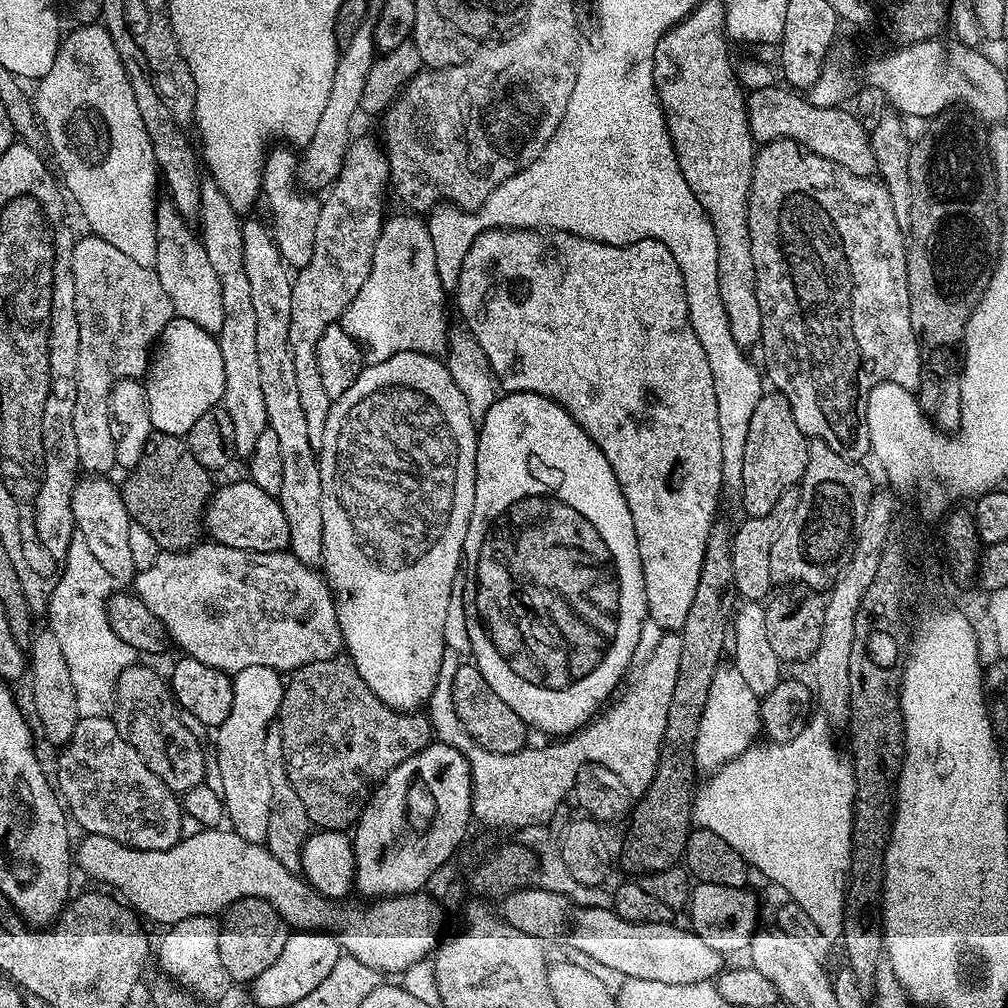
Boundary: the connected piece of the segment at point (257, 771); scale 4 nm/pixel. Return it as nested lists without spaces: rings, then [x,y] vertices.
[[[246,666],[232,676],[234,702],[226,722],[215,729],[216,768],[220,771],[219,791],[222,793],[227,823],[231,831],[255,844],[264,844],[266,826],[270,826],[270,774],[266,771],[266,734],[273,727],[284,697],[286,680],[270,666]]]

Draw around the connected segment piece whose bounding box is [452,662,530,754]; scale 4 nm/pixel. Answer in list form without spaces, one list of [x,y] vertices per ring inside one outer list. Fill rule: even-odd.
[[[460,663],[454,674],[452,693],[454,694],[454,710],[460,720],[460,725],[478,746],[494,754],[514,754],[523,750],[529,743],[528,725],[522,722],[522,718],[518,718],[518,714],[514,714],[514,710],[510,710],[506,702],[502,702],[502,698],[498,698],[498,694],[494,694],[494,690],[490,690],[490,682],[482,678],[475,663]]]

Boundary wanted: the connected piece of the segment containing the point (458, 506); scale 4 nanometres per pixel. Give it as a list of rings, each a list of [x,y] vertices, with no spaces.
[[[400,352],[394,354],[393,357],[385,360],[378,360],[369,363],[361,368],[356,381],[350,386],[350,390],[346,390],[337,400],[332,402],[332,409],[326,418],[326,430],[322,434],[322,438],[318,441],[318,459],[321,470],[322,482],[322,517],[325,523],[322,526],[322,542],[324,543],[324,559],[322,563],[322,572],[328,581],[331,599],[334,601],[334,624],[340,627],[338,633],[339,639],[342,641],[343,647],[346,649],[347,659],[358,670],[358,674],[362,678],[362,682],[366,682],[366,686],[370,686],[370,690],[374,690],[374,694],[378,694],[378,698],[382,698],[382,702],[386,702],[386,706],[390,706],[399,712],[416,712],[423,709],[429,698],[432,696],[434,686],[438,682],[438,674],[442,666],[442,654],[444,653],[444,627],[446,626],[446,606],[450,606],[450,590],[453,584],[457,583],[458,573],[462,568],[462,553],[464,543],[466,542],[466,530],[470,526],[470,514],[474,510],[474,486],[476,485],[476,438],[478,435],[478,424],[470,418],[470,410],[466,410],[466,397],[462,394],[462,390],[458,390],[458,386],[454,386],[454,378],[450,378],[450,370],[447,363],[443,359],[428,356],[426,353],[418,352]]]

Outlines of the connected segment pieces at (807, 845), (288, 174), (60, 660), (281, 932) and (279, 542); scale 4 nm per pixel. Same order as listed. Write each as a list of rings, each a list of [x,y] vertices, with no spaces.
[[[816,714],[800,733],[784,744],[755,742],[732,761],[713,771],[708,781],[697,787],[692,798],[692,823],[714,830],[753,869],[789,892],[791,903],[809,910],[844,907],[844,890],[848,886],[848,859],[852,853],[852,807],[856,779],[851,763],[840,757],[832,741],[833,725]]]
[[[273,147],[264,157],[264,173],[260,187],[263,195],[276,196],[269,206],[268,212],[272,215],[270,231],[273,240],[276,241],[280,256],[289,269],[299,270],[305,268],[314,254],[314,229],[318,226],[318,214],[320,213],[321,201],[315,200],[315,195],[305,194],[303,191],[296,192],[298,181],[296,178],[296,166],[298,156],[291,147]]]
[[[51,630],[37,631],[31,637],[30,664],[32,660],[32,708],[36,711],[36,720],[44,731],[44,736],[55,746],[63,746],[68,743],[74,734],[74,726],[78,726],[80,715],[78,714],[78,698],[74,698],[74,682],[70,682],[70,666],[66,666],[66,654],[62,654],[62,645],[58,638],[54,638]]]
[[[253,896],[242,898],[225,908],[219,925],[218,954],[222,958],[222,966],[226,966],[228,979],[232,982],[250,982],[258,978],[262,970],[270,970],[278,954],[282,954],[282,946],[286,946],[286,938],[290,934],[290,929],[278,910],[274,910],[268,900],[259,900]]]
[[[251,478],[224,484],[213,491],[204,510],[203,527],[217,544],[251,552],[283,552],[289,547],[290,529],[279,499],[259,488]]]

